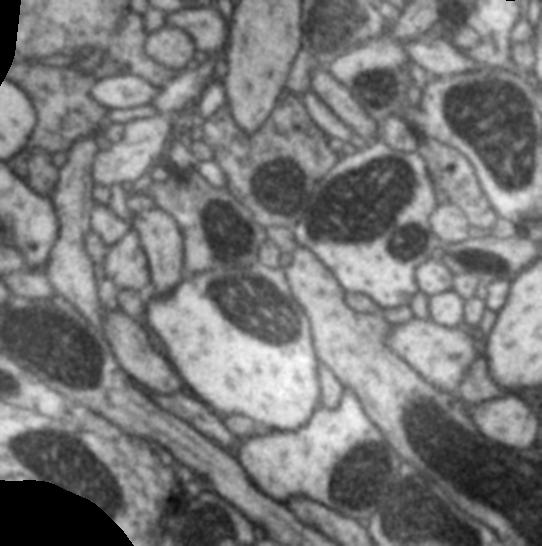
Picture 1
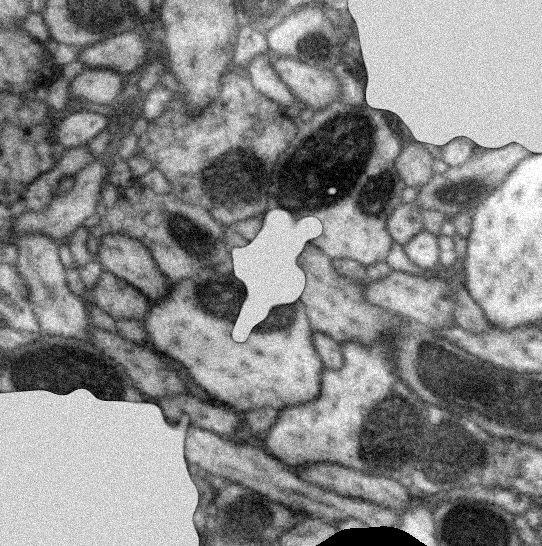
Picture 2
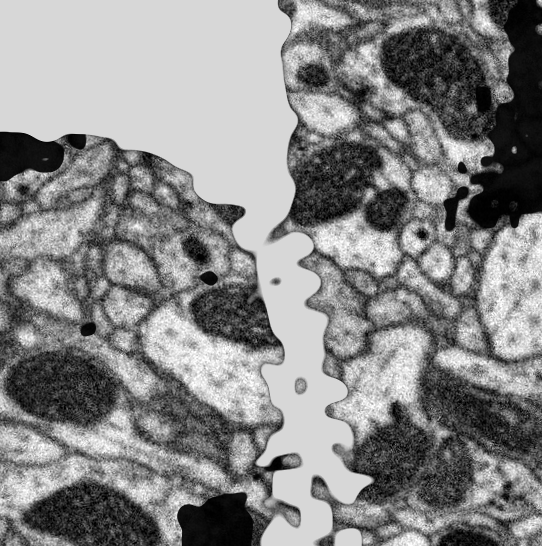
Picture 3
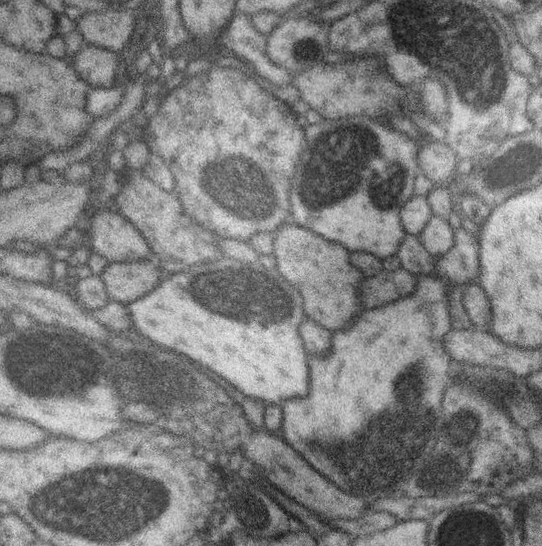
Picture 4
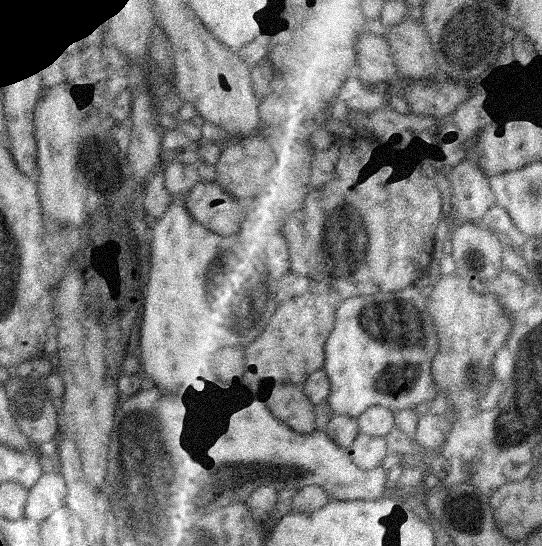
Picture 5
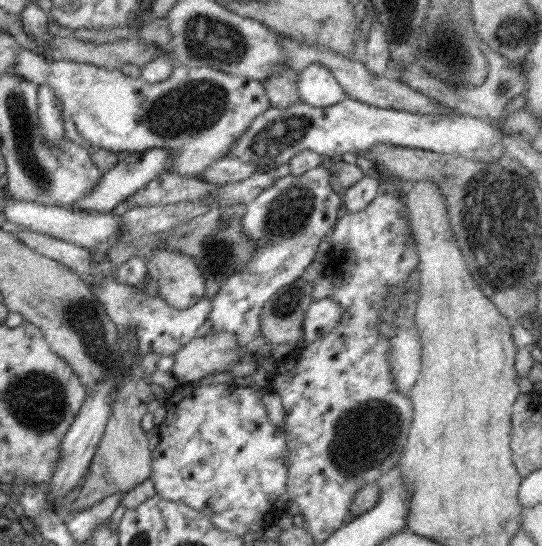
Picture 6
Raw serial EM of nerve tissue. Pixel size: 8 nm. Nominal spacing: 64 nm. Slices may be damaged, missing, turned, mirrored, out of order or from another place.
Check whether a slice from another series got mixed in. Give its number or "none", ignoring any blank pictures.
6

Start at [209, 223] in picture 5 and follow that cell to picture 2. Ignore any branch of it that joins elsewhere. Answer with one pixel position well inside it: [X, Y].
[123, 301]

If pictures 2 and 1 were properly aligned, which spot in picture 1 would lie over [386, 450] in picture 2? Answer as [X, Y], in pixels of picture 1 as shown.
[357, 492]

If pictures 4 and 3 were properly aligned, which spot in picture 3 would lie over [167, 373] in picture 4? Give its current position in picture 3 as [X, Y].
[163, 402]

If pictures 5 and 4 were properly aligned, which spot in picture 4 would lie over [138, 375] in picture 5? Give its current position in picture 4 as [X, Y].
[270, 406]

